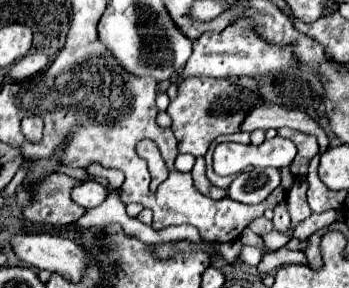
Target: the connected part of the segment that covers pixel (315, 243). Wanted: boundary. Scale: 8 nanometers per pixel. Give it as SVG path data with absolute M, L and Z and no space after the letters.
M320 231L320 233L316 233L316 235L312 235L310 237L310 247L306 249L306 257L308 257L308 263L310 263L310 267L316 271L316 269L322 269L322 255L320 255L320 239L322 239L322 235L324 235L326 231Z

